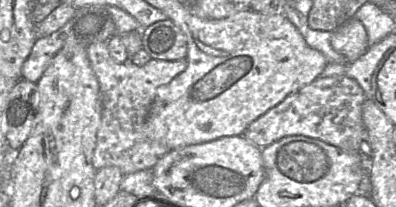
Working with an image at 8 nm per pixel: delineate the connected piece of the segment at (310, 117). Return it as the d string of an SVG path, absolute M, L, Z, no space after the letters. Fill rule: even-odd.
M347 75L319 77L312 83L288 95L281 103L253 121L244 134L249 142L264 148L286 136L306 136L336 146L346 152L360 153L359 136L364 129L362 106L367 99L358 82Z

